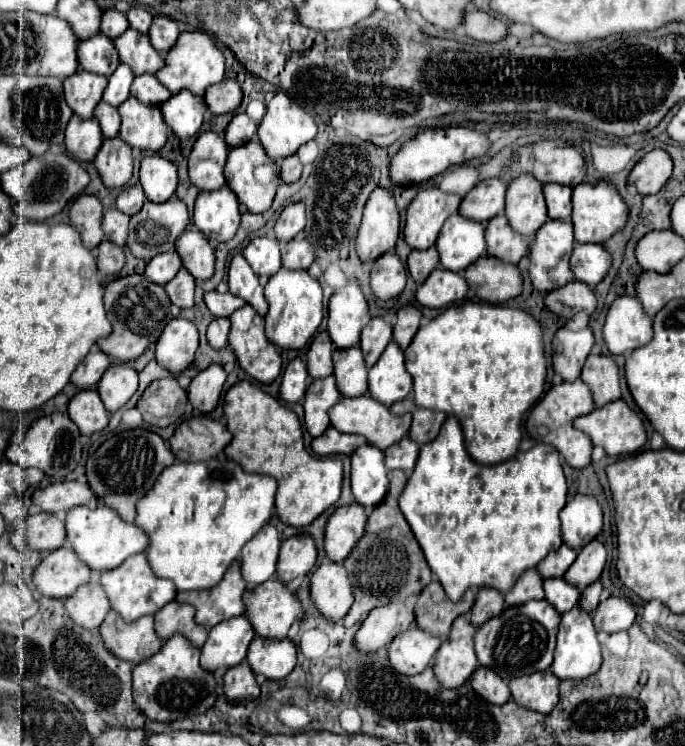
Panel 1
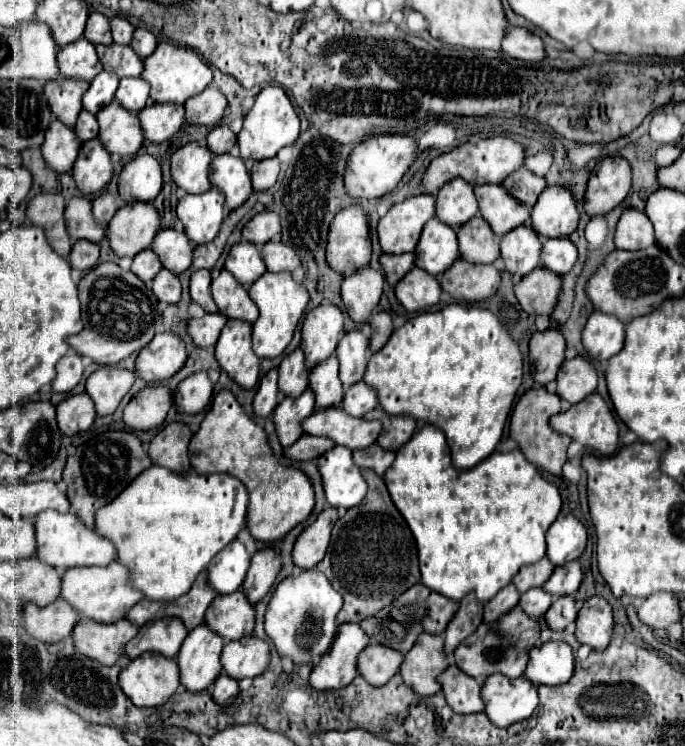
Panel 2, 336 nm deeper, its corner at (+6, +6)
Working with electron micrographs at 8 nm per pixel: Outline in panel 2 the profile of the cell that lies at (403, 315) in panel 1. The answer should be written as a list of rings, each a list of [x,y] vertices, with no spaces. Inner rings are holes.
[[[377,312],[371,320],[369,320],[373,334],[371,334],[371,350],[377,352],[385,346],[385,342],[389,342],[389,336],[393,334],[393,320],[387,312]]]

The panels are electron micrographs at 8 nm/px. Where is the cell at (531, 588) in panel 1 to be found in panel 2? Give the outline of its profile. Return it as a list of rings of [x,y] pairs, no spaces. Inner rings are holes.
[[[513,584],[505,586],[503,590],[499,590],[495,598],[491,598],[489,602],[485,602],[485,622],[493,622],[493,620],[497,620],[501,614],[505,614],[505,612],[509,612],[513,606],[517,606],[519,596],[521,596],[521,594],[517,592],[517,588],[515,588]]]

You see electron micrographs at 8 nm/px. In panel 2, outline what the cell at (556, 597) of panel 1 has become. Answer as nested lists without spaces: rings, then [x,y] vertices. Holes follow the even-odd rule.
[[[533,588],[527,590],[525,594],[521,594],[521,608],[525,610],[525,614],[529,614],[531,618],[541,618],[545,616],[545,612],[549,610],[553,602],[553,596],[549,596],[549,592],[545,592],[543,588]]]

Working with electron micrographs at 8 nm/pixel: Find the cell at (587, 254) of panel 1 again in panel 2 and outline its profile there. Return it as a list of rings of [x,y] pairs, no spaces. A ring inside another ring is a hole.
[[[553,238],[543,244],[541,260],[543,260],[545,268],[563,276],[577,262],[577,248],[569,238]]]

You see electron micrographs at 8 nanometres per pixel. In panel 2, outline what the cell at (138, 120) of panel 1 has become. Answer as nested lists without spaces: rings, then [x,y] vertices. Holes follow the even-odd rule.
[[[117,100],[97,112],[99,120],[99,140],[111,154],[121,154],[123,158],[133,158],[145,142],[137,114],[125,110]]]

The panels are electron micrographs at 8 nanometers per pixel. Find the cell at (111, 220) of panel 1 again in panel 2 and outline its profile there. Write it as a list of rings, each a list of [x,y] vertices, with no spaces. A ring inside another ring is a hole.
[[[71,198],[65,208],[65,220],[67,220],[67,230],[73,240],[91,240],[91,242],[101,242],[105,238],[105,224],[97,222],[93,218],[91,210],[91,200],[87,198]]]

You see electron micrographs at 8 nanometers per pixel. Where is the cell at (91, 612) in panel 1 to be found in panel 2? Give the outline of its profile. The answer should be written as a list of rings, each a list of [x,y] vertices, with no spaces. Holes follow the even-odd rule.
[[[57,598],[49,606],[33,606],[27,604],[23,612],[23,626],[25,630],[41,640],[41,642],[59,642],[73,632],[79,614],[73,612],[73,606],[63,598]]]

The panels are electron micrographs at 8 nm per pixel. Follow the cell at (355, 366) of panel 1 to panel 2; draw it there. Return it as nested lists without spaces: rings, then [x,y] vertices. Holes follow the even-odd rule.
[[[335,354],[311,370],[309,388],[313,388],[315,398],[317,398],[315,410],[341,406],[345,388],[339,378],[339,362],[337,362]]]

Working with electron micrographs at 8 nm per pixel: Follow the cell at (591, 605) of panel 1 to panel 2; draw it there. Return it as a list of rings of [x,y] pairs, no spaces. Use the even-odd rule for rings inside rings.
[[[573,596],[555,598],[545,614],[545,620],[551,630],[565,630],[571,622],[575,622],[575,618],[577,618],[577,606]]]

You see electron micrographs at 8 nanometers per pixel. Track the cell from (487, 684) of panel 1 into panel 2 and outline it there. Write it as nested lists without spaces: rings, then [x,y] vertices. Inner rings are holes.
[[[451,664],[437,680],[441,682],[447,704],[453,708],[453,712],[473,714],[485,710],[485,702],[481,698],[481,682],[461,672],[455,664]]]

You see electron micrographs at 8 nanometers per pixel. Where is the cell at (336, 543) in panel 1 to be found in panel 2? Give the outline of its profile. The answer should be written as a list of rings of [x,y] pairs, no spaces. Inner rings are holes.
[[[325,508],[313,524],[309,524],[297,538],[293,548],[293,562],[301,570],[315,568],[329,546],[331,528],[337,522],[337,508]]]

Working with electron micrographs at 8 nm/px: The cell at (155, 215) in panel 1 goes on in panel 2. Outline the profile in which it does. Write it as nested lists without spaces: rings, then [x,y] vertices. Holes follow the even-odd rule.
[[[129,202],[107,224],[107,238],[119,258],[133,258],[137,252],[151,248],[159,230],[161,214],[151,202]]]

